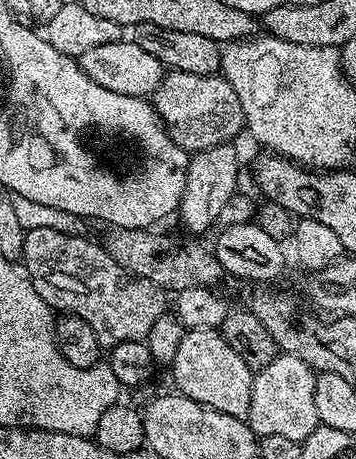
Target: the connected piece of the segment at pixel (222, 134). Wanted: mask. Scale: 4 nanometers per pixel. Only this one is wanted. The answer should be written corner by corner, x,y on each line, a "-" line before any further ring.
177,70
165,73
162,85
150,101
174,144
189,152
231,143
232,137
245,129
242,104
234,88
219,73
206,76

